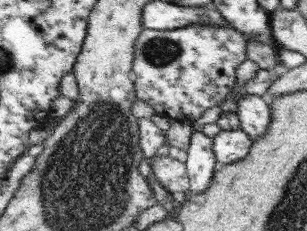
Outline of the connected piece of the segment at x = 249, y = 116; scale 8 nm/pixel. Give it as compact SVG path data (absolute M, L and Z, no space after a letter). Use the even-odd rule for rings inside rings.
M246 95L239 100L238 117L241 129L246 131L255 141L268 132L272 122L272 106L270 100L260 95Z

